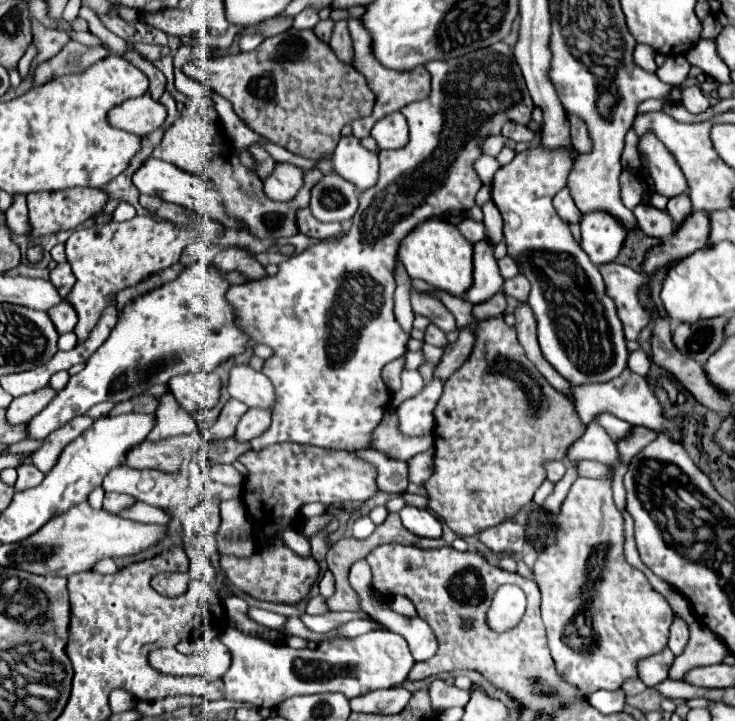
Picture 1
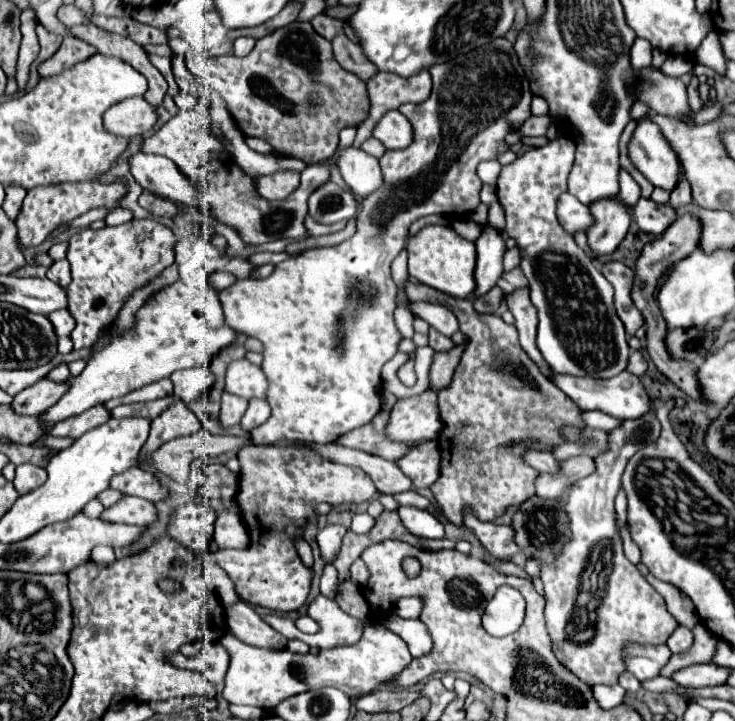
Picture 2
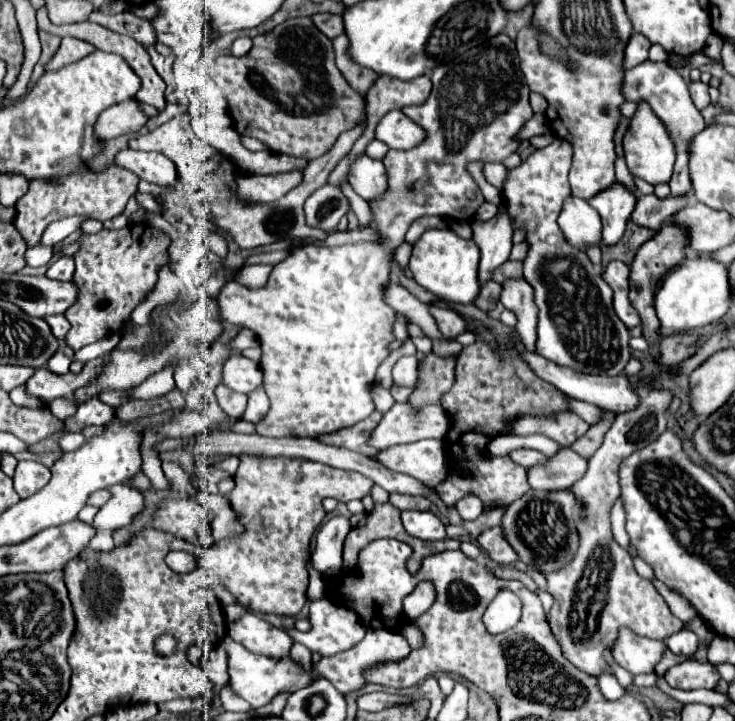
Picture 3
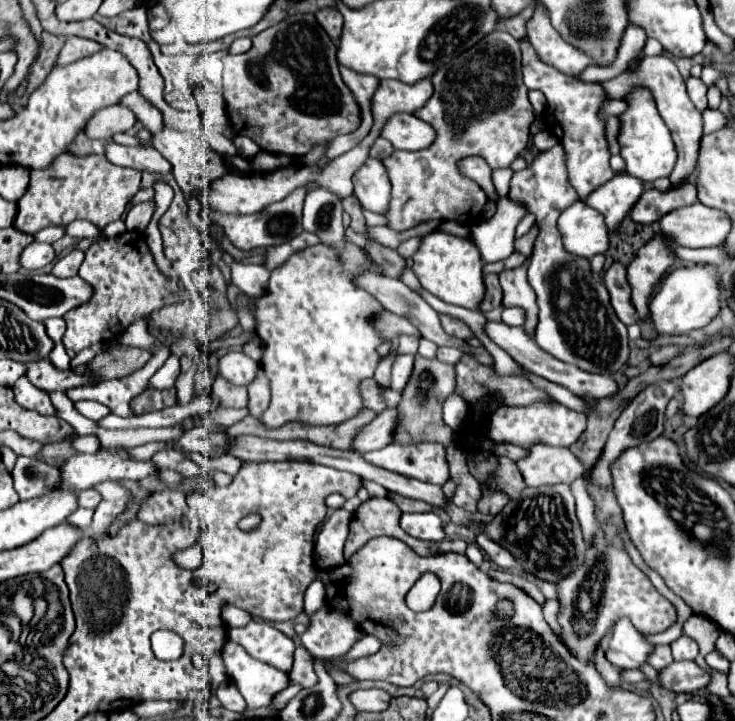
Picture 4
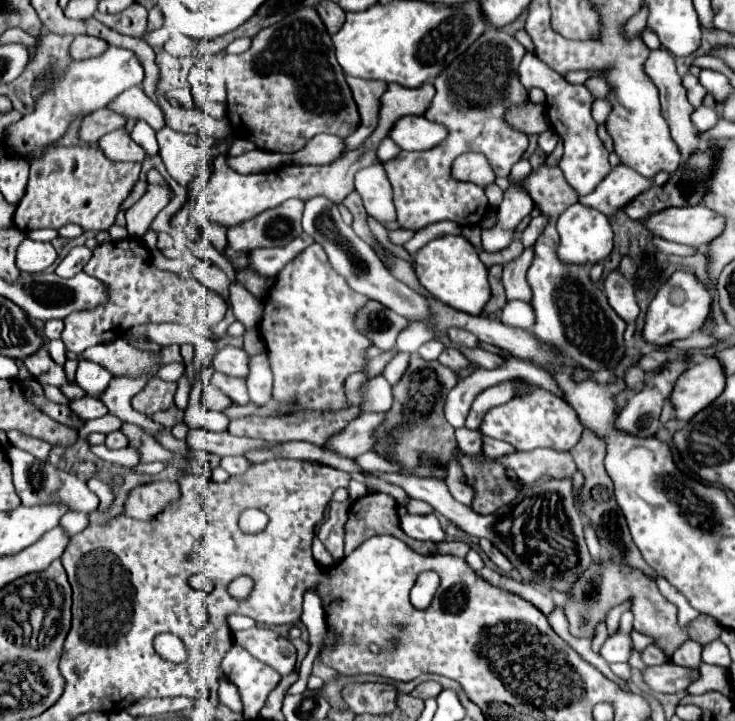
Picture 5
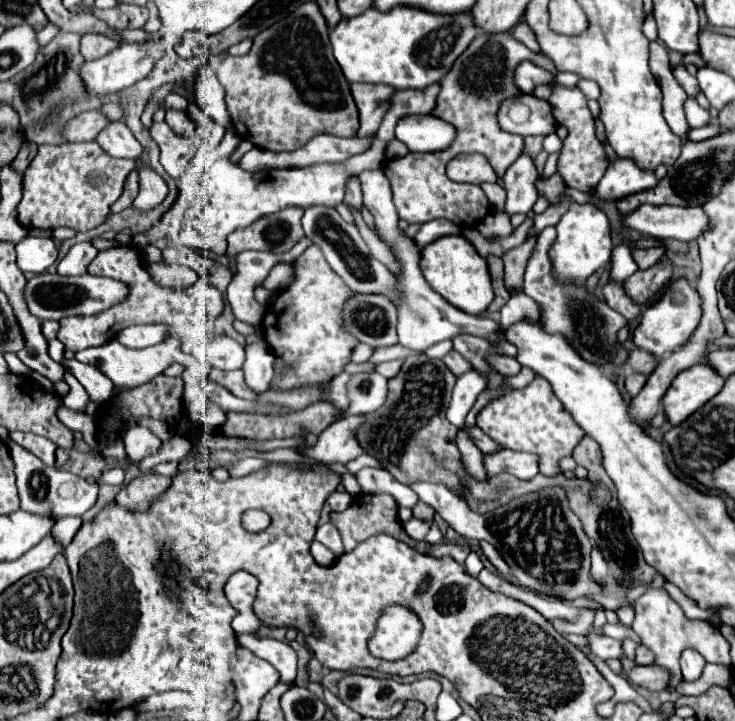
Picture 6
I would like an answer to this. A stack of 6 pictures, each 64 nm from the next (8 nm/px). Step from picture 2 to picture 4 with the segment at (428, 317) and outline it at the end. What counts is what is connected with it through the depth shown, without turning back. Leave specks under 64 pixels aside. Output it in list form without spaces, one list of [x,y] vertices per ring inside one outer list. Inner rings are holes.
[[[440,314],[440,322],[442,322],[442,328],[444,332],[448,332],[450,336],[458,336],[458,338],[470,338],[472,336],[472,330],[462,322],[462,320],[456,320],[448,314]]]

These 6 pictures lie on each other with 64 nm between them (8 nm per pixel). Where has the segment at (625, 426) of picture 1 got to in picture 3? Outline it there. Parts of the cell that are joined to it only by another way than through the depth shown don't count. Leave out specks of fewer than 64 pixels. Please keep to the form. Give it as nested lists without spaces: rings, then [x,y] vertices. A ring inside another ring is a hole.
[[[570,398],[570,406],[572,406],[572,410],[586,422],[586,424],[596,424],[596,422],[600,422],[600,410],[596,408],[596,406],[590,406],[590,404],[582,404],[582,402],[576,402],[576,400],[572,400]]]

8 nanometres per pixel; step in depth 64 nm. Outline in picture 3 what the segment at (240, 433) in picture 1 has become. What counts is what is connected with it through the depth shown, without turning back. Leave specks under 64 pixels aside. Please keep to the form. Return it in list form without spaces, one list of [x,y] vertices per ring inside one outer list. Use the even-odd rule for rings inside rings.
[[[256,388],[256,392],[248,394],[248,408],[244,412],[244,420],[258,424],[264,418],[264,414],[268,414],[268,408],[270,408],[270,402],[264,388]]]

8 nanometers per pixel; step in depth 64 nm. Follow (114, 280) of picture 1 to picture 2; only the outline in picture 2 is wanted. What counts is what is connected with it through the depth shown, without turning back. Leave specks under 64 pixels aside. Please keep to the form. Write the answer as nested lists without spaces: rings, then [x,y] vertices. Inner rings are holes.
[[[134,218],[126,224],[104,226],[100,230],[84,228],[82,232],[76,232],[70,238],[68,256],[66,256],[72,266],[72,284],[68,286],[68,310],[76,320],[76,328],[72,330],[72,340],[74,340],[76,350],[90,346],[98,338],[98,334],[116,320],[116,314],[126,302],[126,298],[136,288],[142,288],[144,284],[152,282],[164,268],[168,268],[174,262],[176,242],[178,242],[178,236],[174,236],[174,232],[168,226],[152,218],[140,218],[140,220]]]

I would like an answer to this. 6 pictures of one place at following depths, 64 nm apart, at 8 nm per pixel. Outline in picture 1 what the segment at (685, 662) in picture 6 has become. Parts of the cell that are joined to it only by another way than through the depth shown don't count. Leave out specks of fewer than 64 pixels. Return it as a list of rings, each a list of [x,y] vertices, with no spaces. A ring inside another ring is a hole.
[[[674,616],[674,622],[670,626],[668,648],[674,652],[674,656],[678,656],[678,654],[682,654],[686,644],[688,644],[688,624],[680,616]]]

